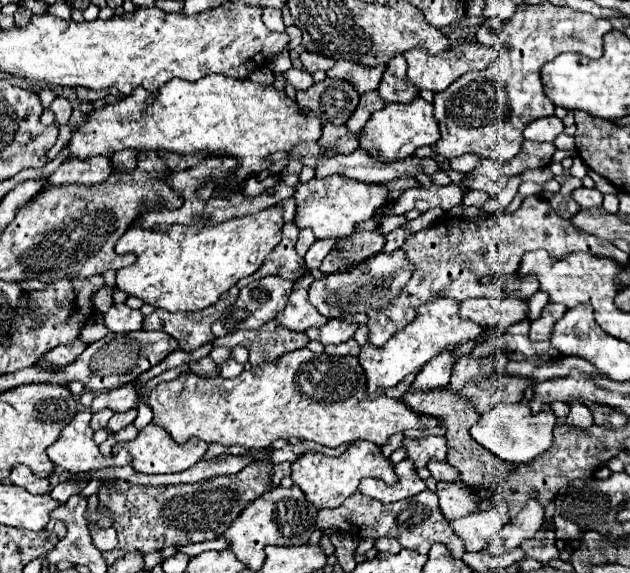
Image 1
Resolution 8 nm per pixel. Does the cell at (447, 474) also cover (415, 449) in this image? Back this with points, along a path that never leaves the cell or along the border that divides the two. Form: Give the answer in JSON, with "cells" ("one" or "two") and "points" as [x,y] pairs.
{"cells":"two","points":[[426,467],[428,465],[428,462],[431,462],[432,460],[446,461]]}

